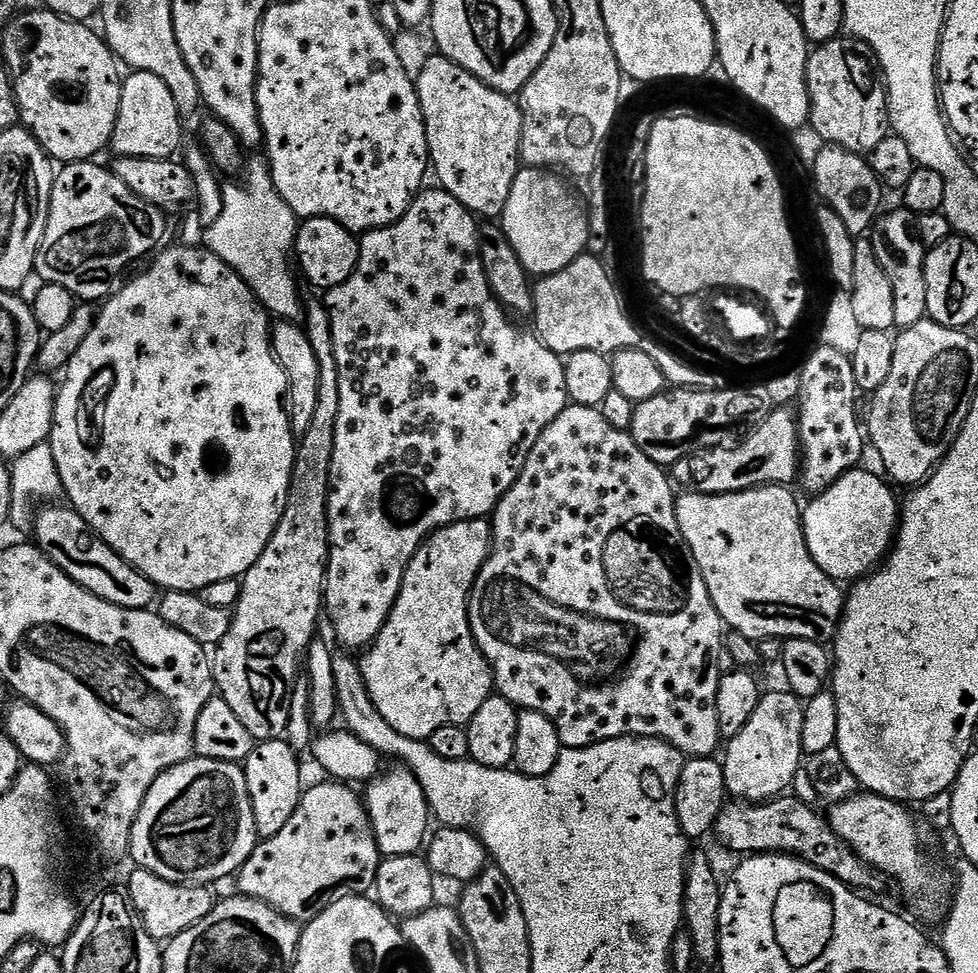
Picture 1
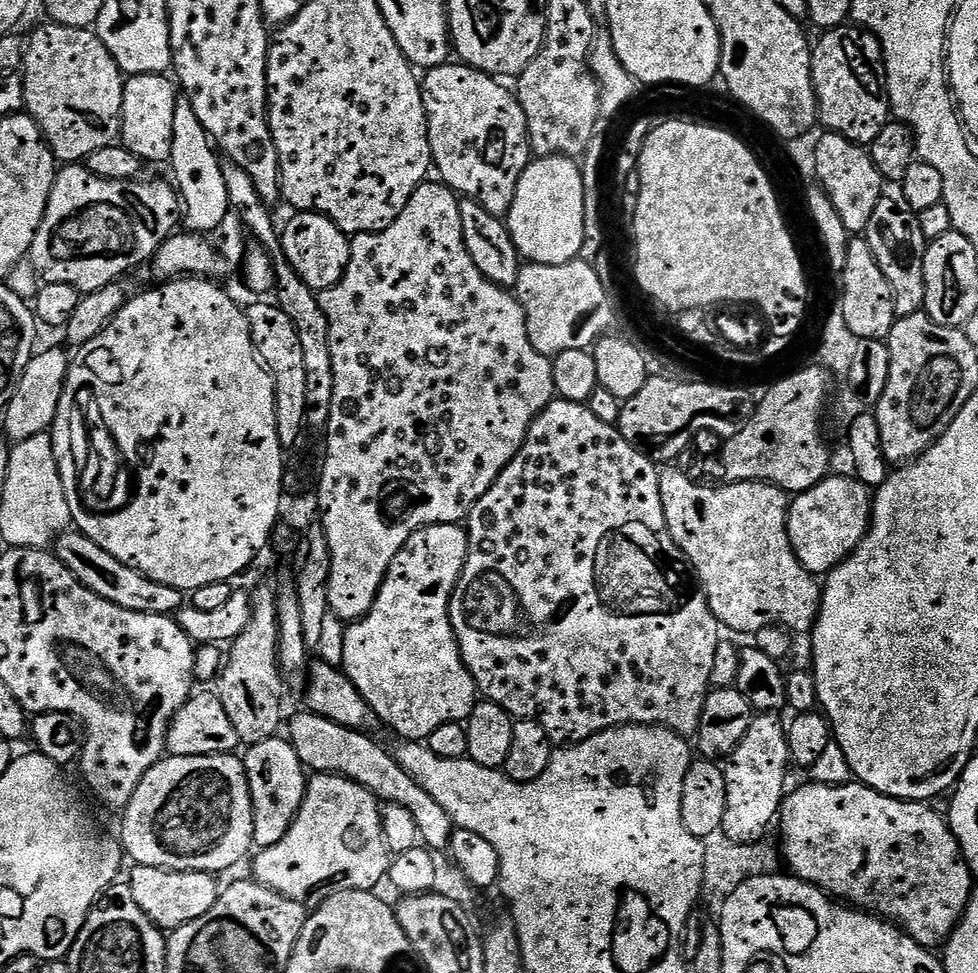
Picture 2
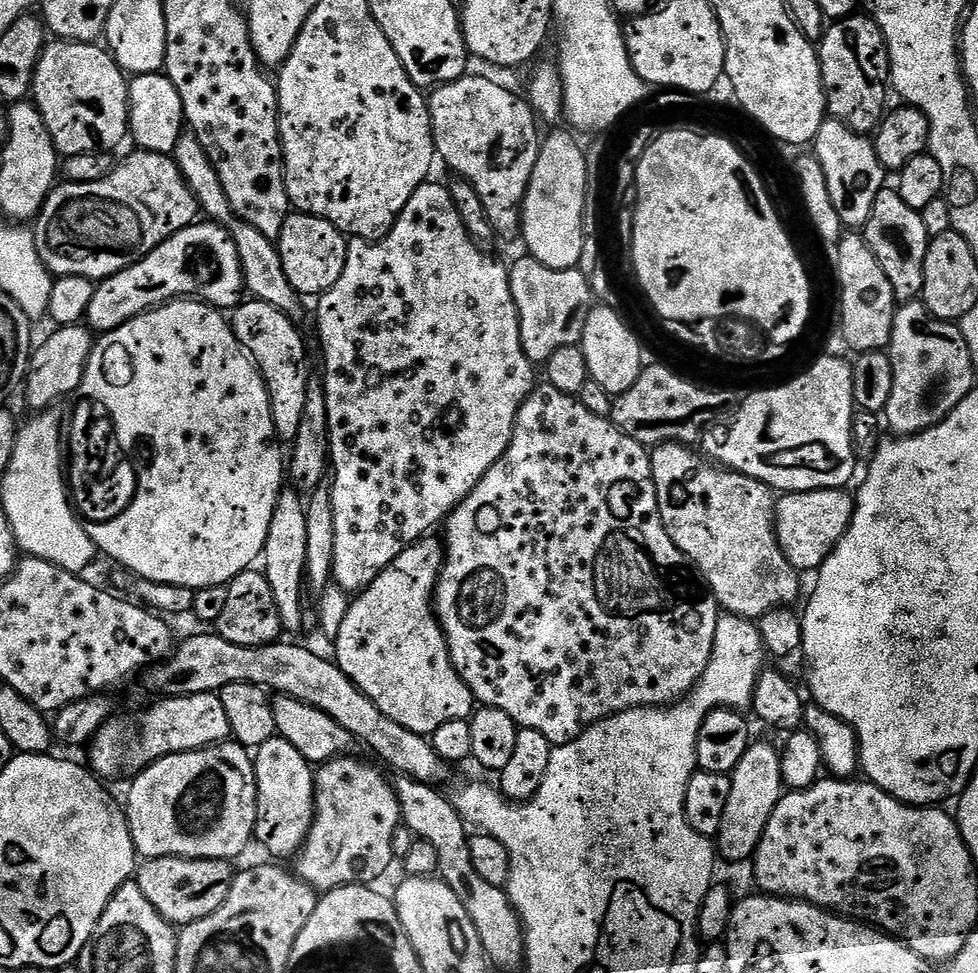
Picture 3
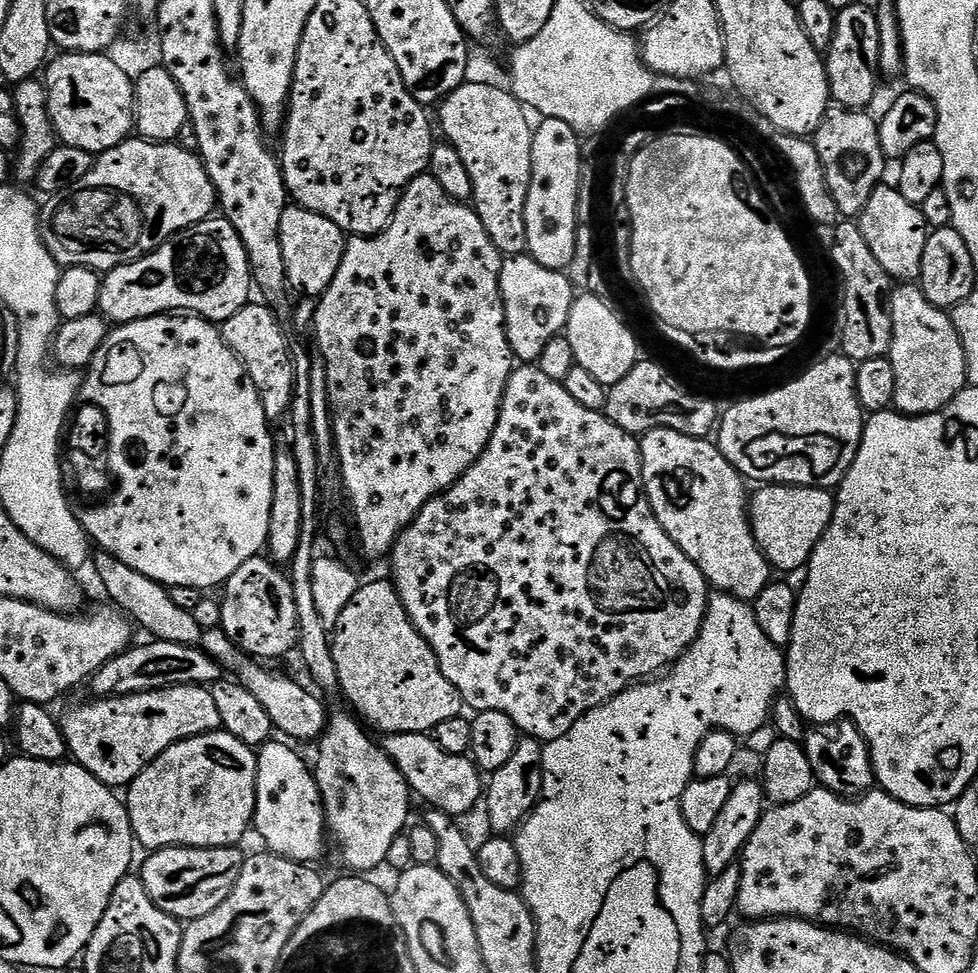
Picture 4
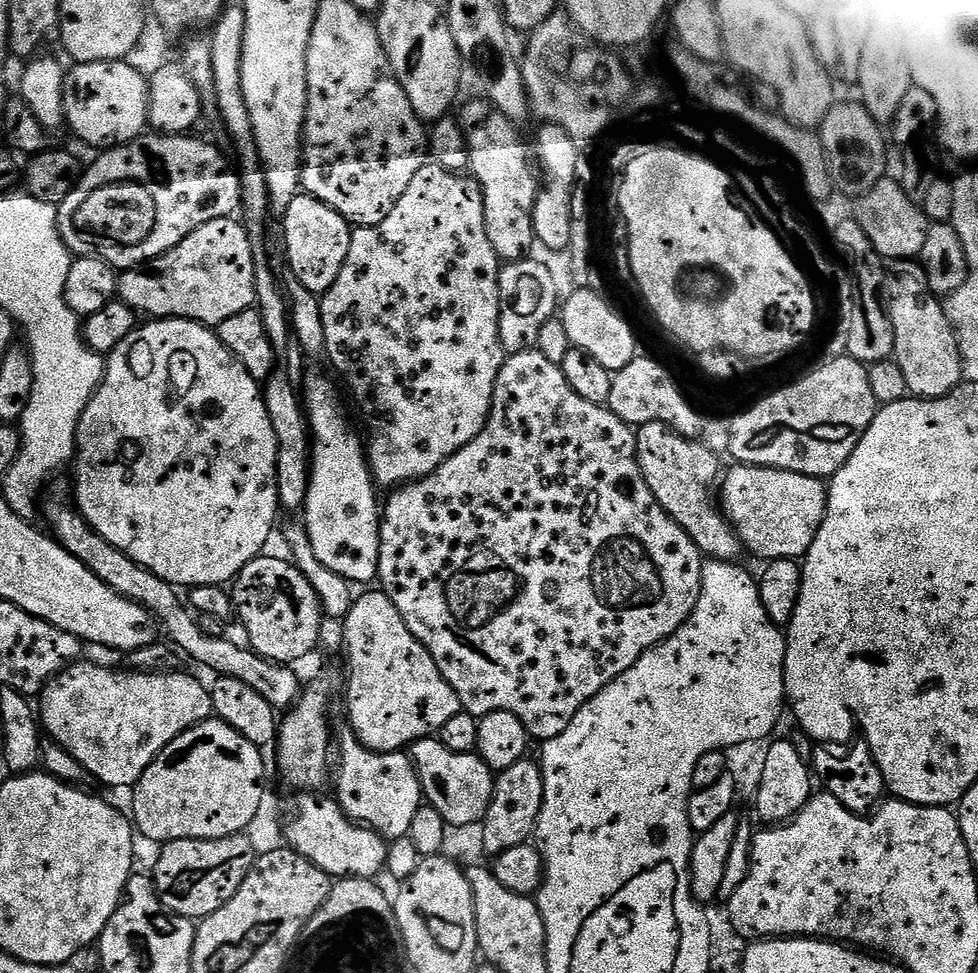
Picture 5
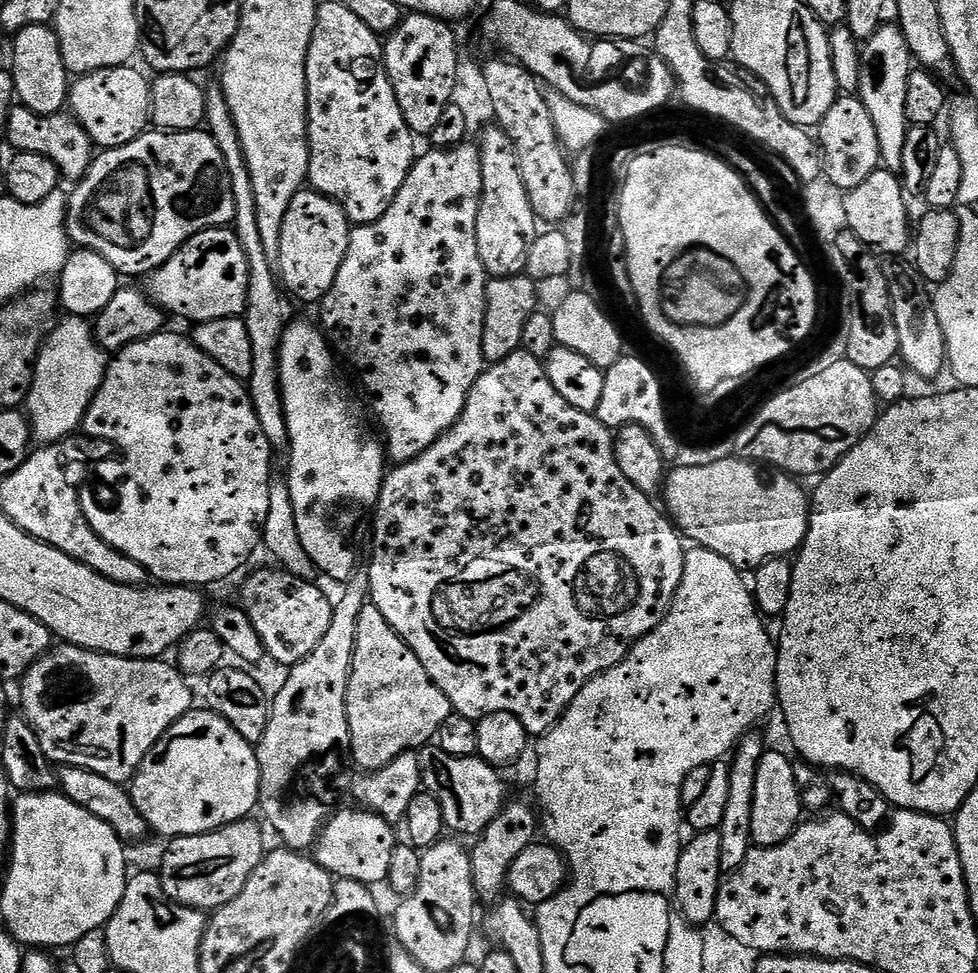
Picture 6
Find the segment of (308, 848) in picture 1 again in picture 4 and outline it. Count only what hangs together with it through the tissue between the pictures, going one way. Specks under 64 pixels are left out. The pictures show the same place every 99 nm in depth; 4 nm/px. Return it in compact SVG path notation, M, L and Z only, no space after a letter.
M351 711L332 712L329 715L324 735L318 741L320 753L314 760L316 785L324 799L324 818L327 831L336 839L340 847L340 860L347 871L352 874L372 874L385 863L390 854L390 846L394 838L398 838L409 823L408 796L410 789L398 766L384 752L379 743L376 744L367 736L365 725Z

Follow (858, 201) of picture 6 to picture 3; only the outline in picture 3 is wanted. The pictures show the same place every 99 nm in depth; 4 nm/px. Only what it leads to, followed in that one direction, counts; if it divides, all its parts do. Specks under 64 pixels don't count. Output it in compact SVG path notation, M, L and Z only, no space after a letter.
M885 186L878 198L874 198L874 206L863 226L862 235L870 250L874 250L878 266L882 266L886 278L890 278L890 286L894 286L897 301L915 301L924 290L924 263L930 239L926 226L922 226L919 211L906 206L899 192Z

